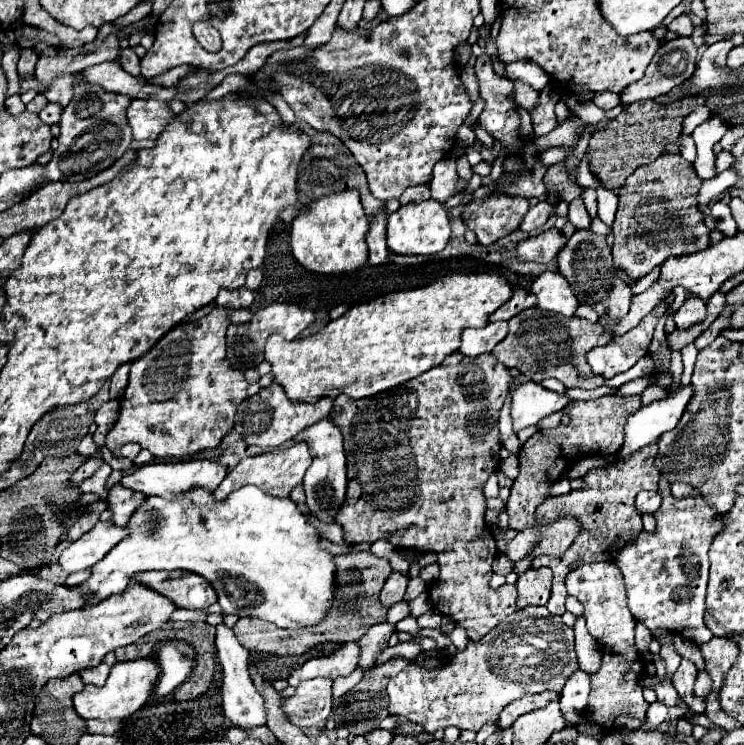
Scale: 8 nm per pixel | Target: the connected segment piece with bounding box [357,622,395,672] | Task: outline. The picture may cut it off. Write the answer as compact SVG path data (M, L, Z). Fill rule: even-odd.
M383 622L383 624L375 624L373 628L369 628L365 632L365 636L359 640L359 648L361 648L361 654L359 654L359 668L363 672L369 672L375 668L377 664L377 658L379 654L387 648L387 642L389 642L389 636L393 634L393 626Z

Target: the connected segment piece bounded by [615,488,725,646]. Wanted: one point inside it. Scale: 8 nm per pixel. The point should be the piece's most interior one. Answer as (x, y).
(666, 573)

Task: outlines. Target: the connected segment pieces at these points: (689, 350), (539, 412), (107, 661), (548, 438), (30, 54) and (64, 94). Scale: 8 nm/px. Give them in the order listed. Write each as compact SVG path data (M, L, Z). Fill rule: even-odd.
M689 344L689 346L685 346L683 350L680 351L681 356L683 356L683 364L685 364L685 368L683 368L683 376L681 376L681 384L689 384L691 382L691 374L693 374L693 366L695 366L695 360L697 360L697 348L695 348L695 344Z
M525 382L519 384L513 390L513 404L511 404L511 416L513 416L513 428L515 432L537 424L545 416L551 416L553 412L563 410L571 398L567 394L557 394L541 384Z
M109 652L97 668L89 668L89 670L81 672L79 676L81 676L81 680L83 680L85 684L103 686L103 684L105 684L105 680L107 680L107 676L109 676L109 670L111 670L111 666L113 666L115 662L117 662L117 660L115 660L115 654L113 654L113 652Z
M639 396L631 398L599 398L591 402L573 402L569 408L565 408L565 414L569 414L571 422L567 426L557 426L551 430L539 430L539 434L533 434L519 452L519 476L511 488L511 496L507 502L507 514L509 514L509 528L521 532L535 526L535 508L549 498L549 488L561 478L563 472L567 472L575 462L579 454L587 456L611 456L619 452L623 440L621 440L621 428L629 414L637 412L641 408Z
M23 50L23 54L21 54L21 60L19 60L19 66L17 66L17 70L19 70L19 76L21 78L25 78L25 76L33 76L35 74L35 64L37 64L37 60L39 60L39 54L35 52L35 50Z
M61 76L61 80L53 80L53 88L49 88L49 92L41 92L41 94L45 94L49 102L55 102L61 108L65 108L73 96L75 78L77 76Z

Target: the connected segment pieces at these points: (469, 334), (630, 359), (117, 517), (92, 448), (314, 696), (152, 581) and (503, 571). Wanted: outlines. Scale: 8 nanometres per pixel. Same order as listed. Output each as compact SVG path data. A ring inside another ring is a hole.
M489 322L485 328L467 328L461 334L459 352L473 358L487 354L507 336L507 332L507 322Z
M653 310L649 316L645 316L645 320L641 320L637 328L621 336L621 340L611 340L607 346L593 348L587 354L587 362L593 374L613 378L615 374L627 372L631 366L635 366L635 362L647 354L657 320L659 316Z
M113 486L109 492L109 510L113 512L113 522L117 526L125 526L131 516L139 510L139 506L145 502L145 494L141 492L133 492L125 486Z
M86 435L78 445L77 452L83 456L91 456L97 450L97 446L91 435Z
M313 678L297 686L295 696L287 698L283 704L285 714L299 728L319 726L329 718L333 708L333 680Z
M141 572L135 580L145 582L155 592L171 596L179 608L205 610L217 602L217 592L213 586L193 572Z
M500 555L493 562L493 572L506 576L513 571L514 562L510 561L506 556Z

